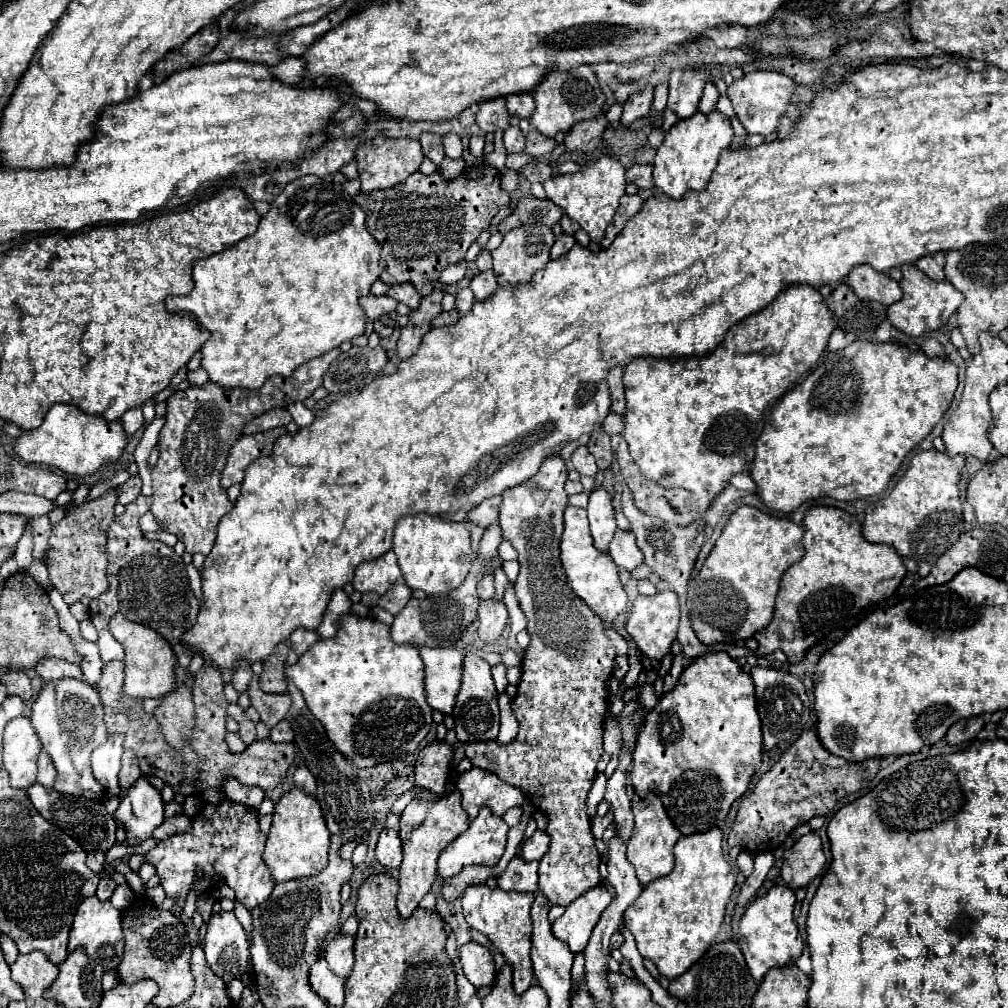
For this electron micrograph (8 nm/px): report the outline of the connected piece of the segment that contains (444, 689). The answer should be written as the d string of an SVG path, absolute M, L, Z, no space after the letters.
M419 647L419 653L425 663L427 703L441 713L451 713L461 683L463 653L455 647Z

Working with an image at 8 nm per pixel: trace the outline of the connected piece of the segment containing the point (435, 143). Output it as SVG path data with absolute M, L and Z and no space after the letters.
M423 133L421 135L421 147L423 147L423 155L429 157L435 165L439 165L445 157L445 151L443 151L443 143L441 143L441 135L435 135L435 133Z

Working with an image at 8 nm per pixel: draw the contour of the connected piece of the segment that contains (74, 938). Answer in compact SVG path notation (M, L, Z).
M89 897L81 903L69 933L69 951L75 951L77 947L83 947L87 955L95 963L101 963L101 967L105 969L119 967L123 955L123 929L121 929L121 915L111 905L111 901L99 901L97 897Z

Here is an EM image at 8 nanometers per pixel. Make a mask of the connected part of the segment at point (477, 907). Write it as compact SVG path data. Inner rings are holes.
M469 885L463 893L463 915L471 929L483 933L495 949L503 953L507 963L513 965L513 989L515 993L525 993L533 981L533 969L529 963L531 951L531 905L535 901L533 893L503 891L489 885Z

